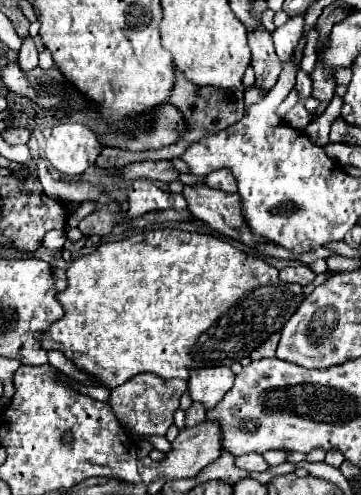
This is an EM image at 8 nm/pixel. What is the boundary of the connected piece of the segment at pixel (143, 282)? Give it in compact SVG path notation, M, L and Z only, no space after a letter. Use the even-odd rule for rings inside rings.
M156 229L156 231L144 231L144 233L136 233L130 239L124 241L116 241L116 243L102 243L94 253L78 257L76 261L72 261L72 265L66 269L66 277L68 277L68 285L66 291L58 293L58 301L64 309L64 315L52 323L52 327L48 327L46 331L40 331L36 335L36 339L40 341L40 347L44 351L62 351L74 365L76 369L80 369L82 373L86 373L90 379L94 379L96 383L114 389L120 383L128 381L130 377L138 375L138 373L154 373L162 379L172 379L172 377L180 377L180 379L188 379L190 369L202 369L202 367L216 367L216 365L232 365L236 361L240 361L242 357L248 357L256 347L260 347L272 333L280 331L284 327L284 323L292 317L292 313L298 309L298 305L302 303L302 287L300 285L284 285L278 279L278 269L270 267L268 263L248 257L246 253L242 253L238 247L220 241L216 237L210 235L202 235L202 233L188 233L188 231L178 231L178 229ZM224 317L224 333L206 333L218 319Z

